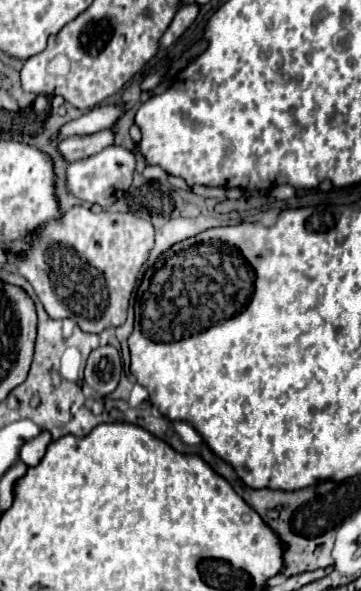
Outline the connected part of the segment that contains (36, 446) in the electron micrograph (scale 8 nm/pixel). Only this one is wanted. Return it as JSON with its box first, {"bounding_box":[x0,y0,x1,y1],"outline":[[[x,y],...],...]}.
{"bounding_box":[20,431,52,467],"outline":[[[42,431],[38,437],[34,437],[34,439],[30,439],[30,441],[26,441],[26,443],[22,445],[22,449],[20,449],[20,459],[22,459],[28,467],[36,467],[36,465],[42,461],[42,457],[46,455],[46,449],[48,449],[50,441],[52,441],[50,433],[48,433],[48,431]]]}

